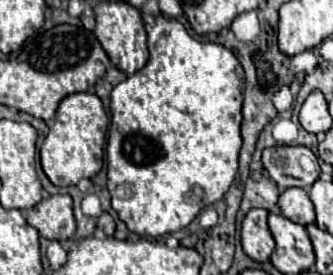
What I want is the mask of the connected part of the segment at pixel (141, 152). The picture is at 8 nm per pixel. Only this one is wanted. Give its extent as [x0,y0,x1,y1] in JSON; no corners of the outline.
[106,16,244,236]

